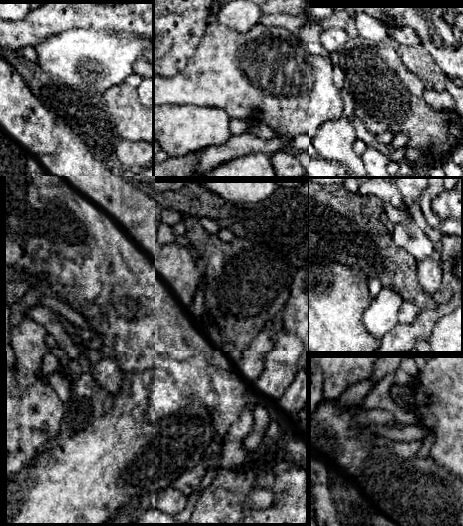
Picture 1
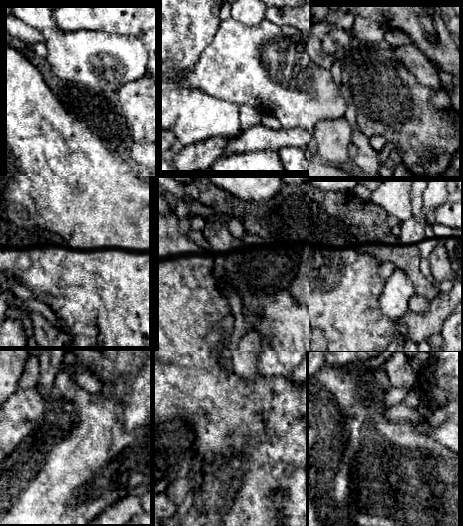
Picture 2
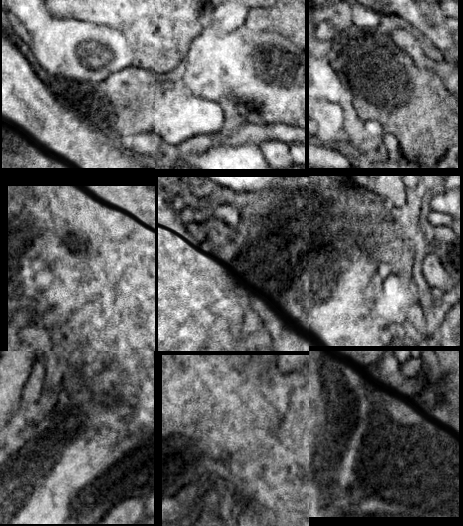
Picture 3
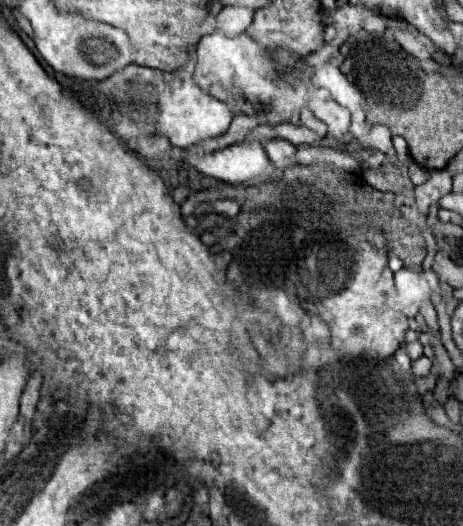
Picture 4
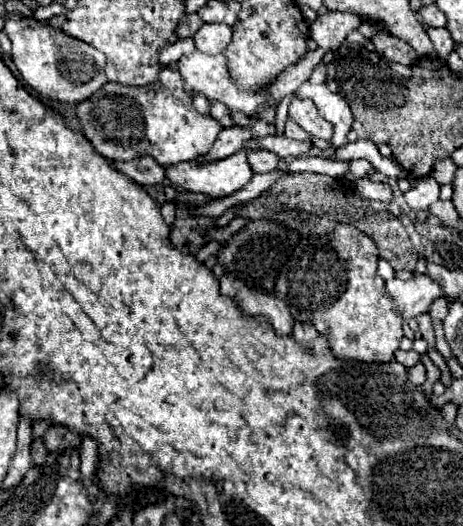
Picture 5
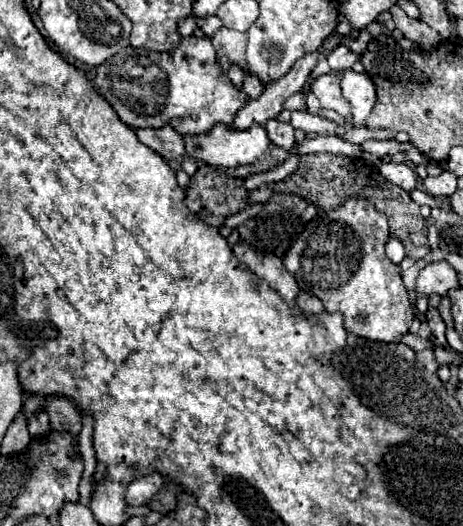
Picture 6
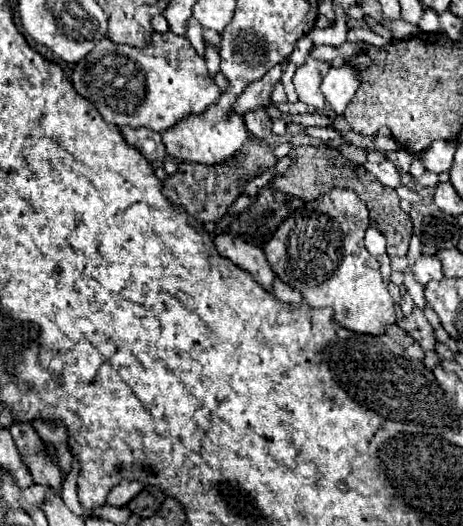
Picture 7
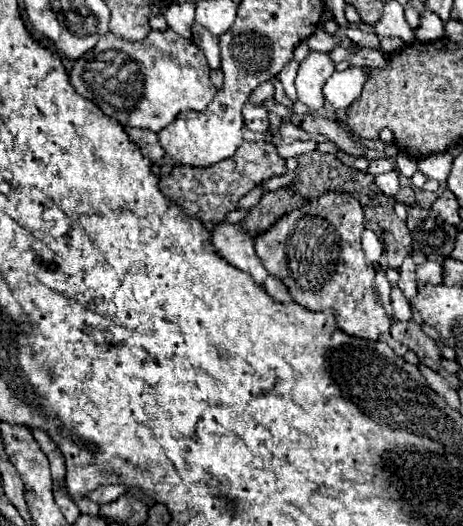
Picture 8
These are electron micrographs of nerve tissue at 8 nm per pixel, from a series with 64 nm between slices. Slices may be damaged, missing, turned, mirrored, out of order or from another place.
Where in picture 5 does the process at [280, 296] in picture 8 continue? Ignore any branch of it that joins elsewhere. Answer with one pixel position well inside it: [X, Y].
[304, 333]

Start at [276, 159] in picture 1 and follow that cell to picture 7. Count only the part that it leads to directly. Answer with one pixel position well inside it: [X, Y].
[258, 125]

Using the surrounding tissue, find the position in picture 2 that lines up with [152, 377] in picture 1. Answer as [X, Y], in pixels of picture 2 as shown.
[134, 375]

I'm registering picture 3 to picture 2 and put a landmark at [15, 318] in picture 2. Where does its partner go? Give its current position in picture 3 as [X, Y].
[34, 335]

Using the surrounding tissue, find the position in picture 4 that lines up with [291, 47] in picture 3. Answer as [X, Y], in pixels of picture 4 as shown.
[298, 48]

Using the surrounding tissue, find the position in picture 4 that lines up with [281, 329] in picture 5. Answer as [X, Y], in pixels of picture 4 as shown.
[288, 316]

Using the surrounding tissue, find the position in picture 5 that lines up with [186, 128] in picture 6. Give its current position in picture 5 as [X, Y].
[165, 159]

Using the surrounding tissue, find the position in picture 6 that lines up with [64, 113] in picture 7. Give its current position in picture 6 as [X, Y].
[84, 113]

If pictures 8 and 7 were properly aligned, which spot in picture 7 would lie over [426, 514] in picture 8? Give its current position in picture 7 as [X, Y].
[436, 507]

